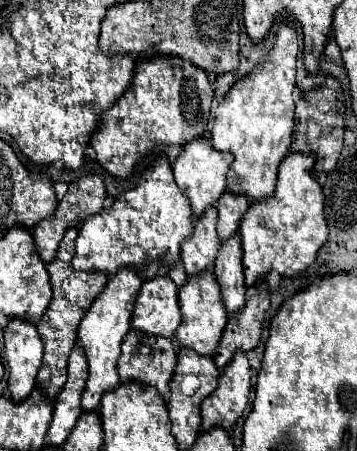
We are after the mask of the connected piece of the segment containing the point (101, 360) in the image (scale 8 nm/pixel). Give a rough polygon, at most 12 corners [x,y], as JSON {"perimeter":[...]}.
{"perimeter":[[117,271],[81,319],[85,413],[121,383],[117,359],[143,281]]}

